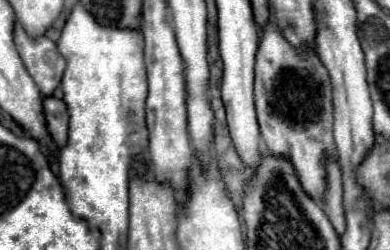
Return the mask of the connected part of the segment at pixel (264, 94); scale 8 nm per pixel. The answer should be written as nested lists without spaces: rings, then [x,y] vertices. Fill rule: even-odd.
[[[269,22],[263,28],[261,34],[261,44],[257,52],[257,64],[255,64],[255,110],[257,110],[257,120],[259,120],[259,130],[261,138],[271,154],[285,154],[293,160],[293,166],[297,168],[299,180],[309,192],[309,196],[321,200],[325,192],[325,166],[323,166],[323,156],[333,152],[335,142],[333,142],[333,104],[331,104],[331,88],[329,88],[329,74],[325,72],[325,66],[321,64],[319,56],[311,50],[305,48],[299,52],[293,48],[281,32]]]

